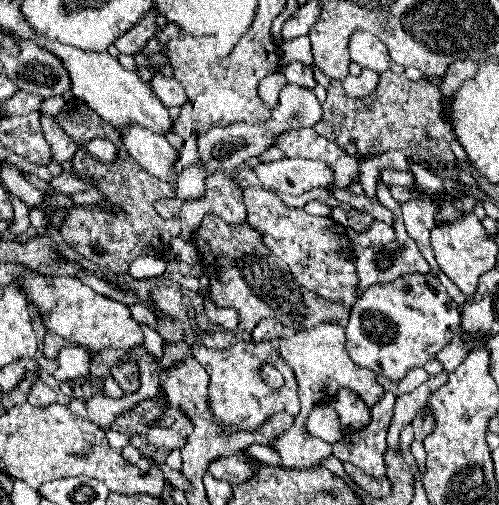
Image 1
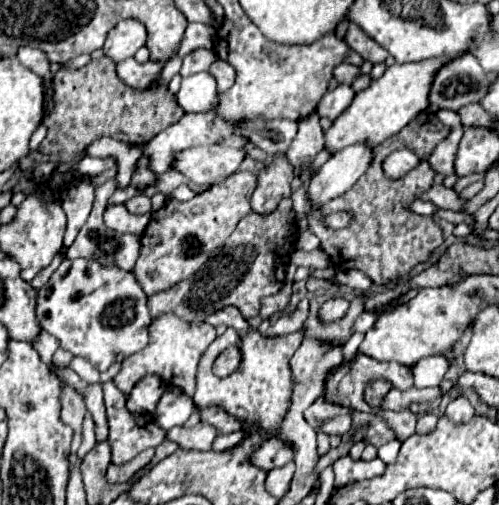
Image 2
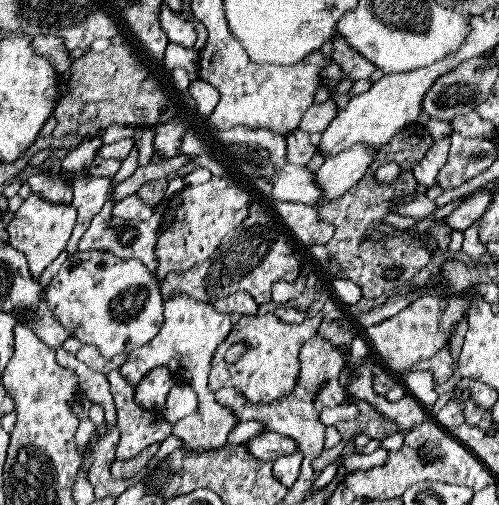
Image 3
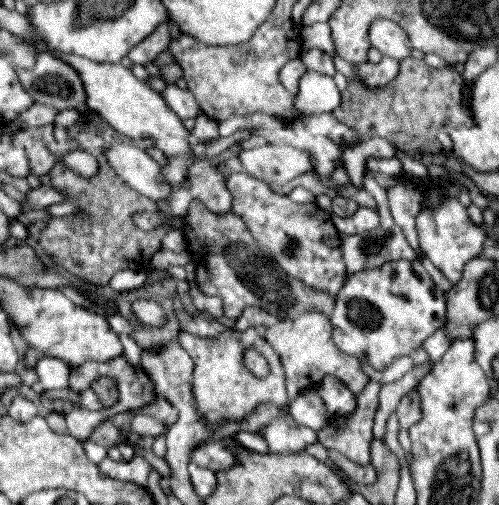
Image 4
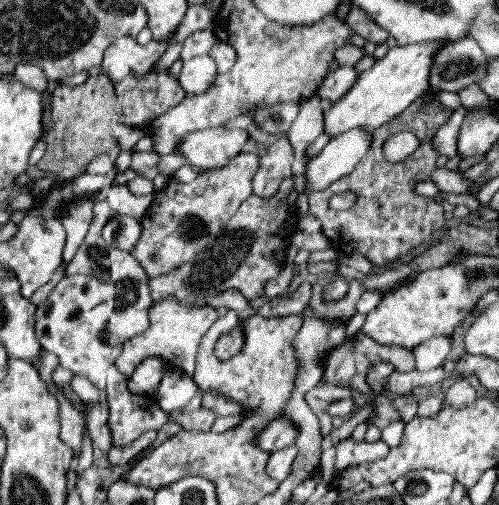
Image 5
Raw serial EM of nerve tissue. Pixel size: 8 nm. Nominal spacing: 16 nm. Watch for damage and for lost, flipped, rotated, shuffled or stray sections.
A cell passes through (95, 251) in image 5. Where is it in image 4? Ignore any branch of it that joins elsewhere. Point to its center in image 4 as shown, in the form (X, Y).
(387, 243)

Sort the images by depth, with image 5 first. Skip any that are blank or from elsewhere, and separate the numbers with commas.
5, 2, 4, 1, 3

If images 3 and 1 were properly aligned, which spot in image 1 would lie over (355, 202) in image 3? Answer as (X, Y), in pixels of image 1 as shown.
(135, 179)

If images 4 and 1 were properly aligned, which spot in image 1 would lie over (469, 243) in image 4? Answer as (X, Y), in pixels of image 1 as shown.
(483, 256)

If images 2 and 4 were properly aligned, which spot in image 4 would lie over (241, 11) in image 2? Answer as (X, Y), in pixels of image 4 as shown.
(274, 11)

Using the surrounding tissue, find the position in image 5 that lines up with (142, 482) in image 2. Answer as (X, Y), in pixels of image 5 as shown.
(143, 464)

